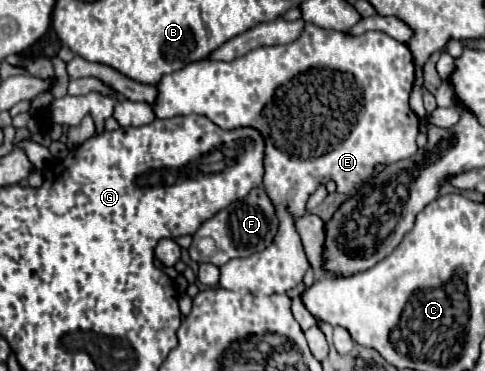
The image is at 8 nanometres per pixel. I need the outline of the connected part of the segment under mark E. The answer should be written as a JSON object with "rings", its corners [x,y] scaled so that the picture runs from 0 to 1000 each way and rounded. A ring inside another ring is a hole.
{"rings":[[[633,62],[608,116],[534,127],[472,170],[419,159],[361,197],[336,202],[324,235],[328,256],[315,283],[328,321],[402,305],[435,321],[456,348],[476,353],[493,342],[522,342],[546,369],[542,504],[571,563],[571,585],[579,596],[575,628],[567,633],[563,660],[546,677],[468,704],[456,720],[452,752],[460,779],[518,795],[563,795],[592,790],[616,768],[637,725],[637,704],[608,617],[608,596],[629,574],[629,547],[654,504],[674,488],[691,488],[699,520],[724,520],[732,504],[761,488],[773,445],[819,439],[860,412],[860,385],[852,375],[856,310],[843,288],[852,186],[856,175],[843,127],[790,84],[757,84],[748,94],[720,100],[703,84],[678,84]]]}

